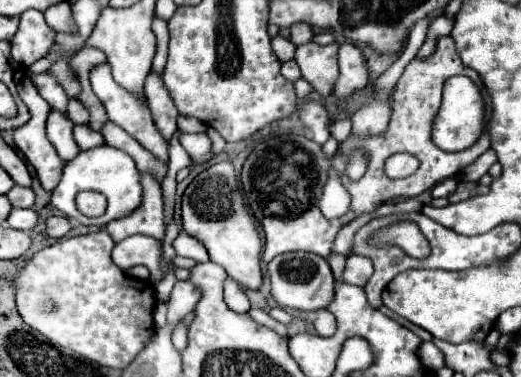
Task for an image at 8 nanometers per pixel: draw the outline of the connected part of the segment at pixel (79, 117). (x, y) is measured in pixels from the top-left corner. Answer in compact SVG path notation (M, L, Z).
M71 100L67 106L67 116L75 122L75 124L87 124L89 122L89 114L85 110L83 104L79 104L77 100Z

